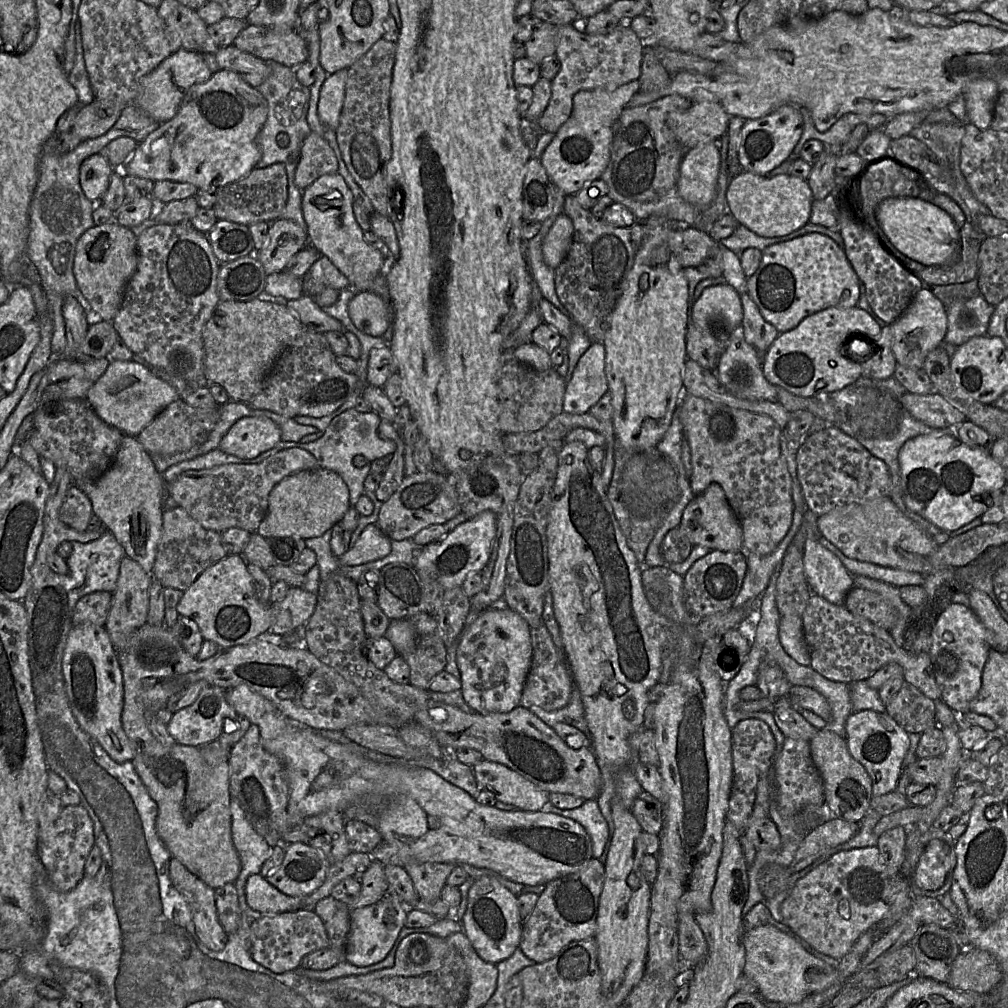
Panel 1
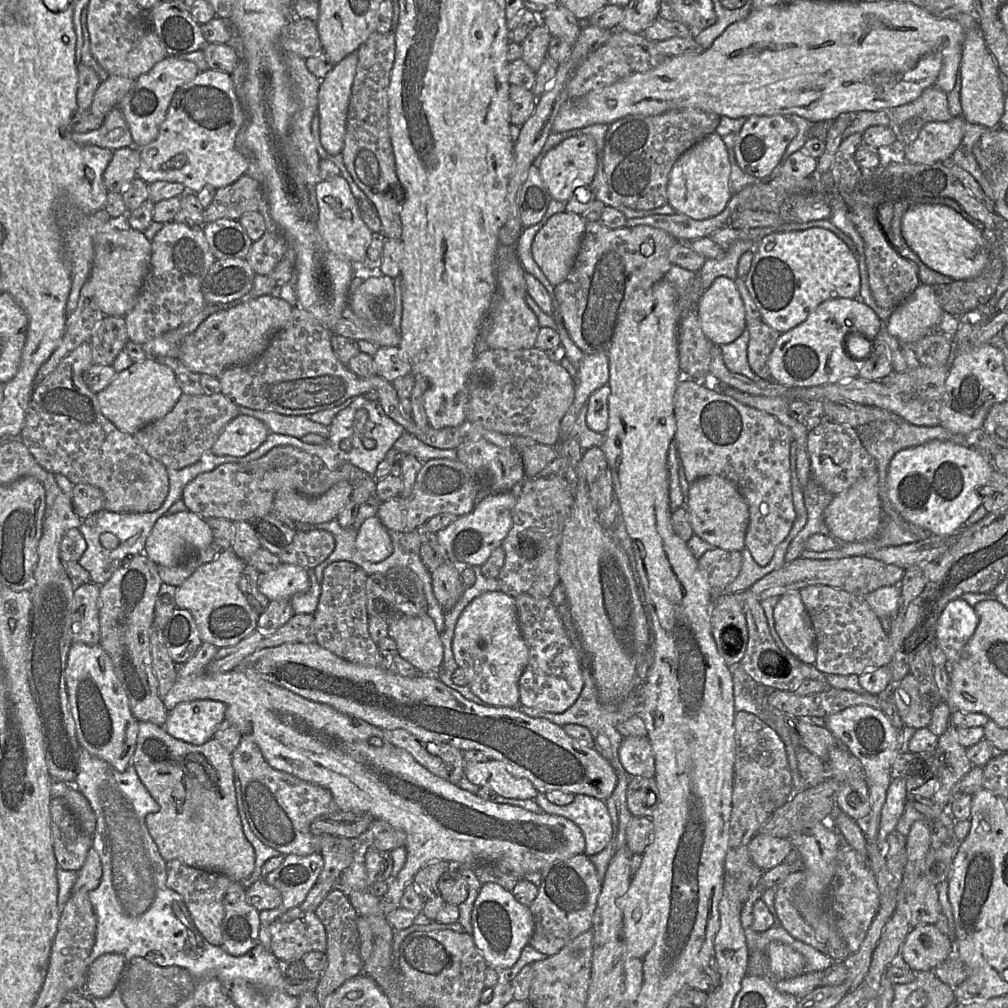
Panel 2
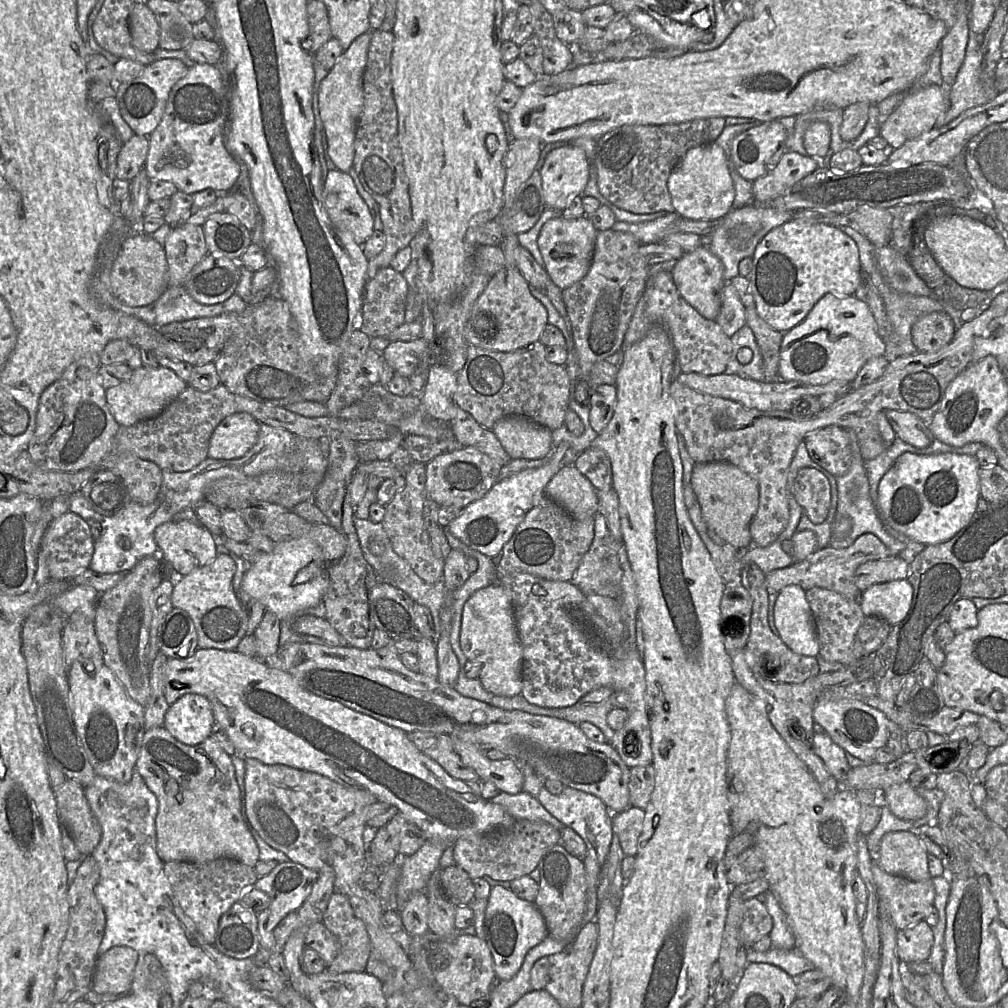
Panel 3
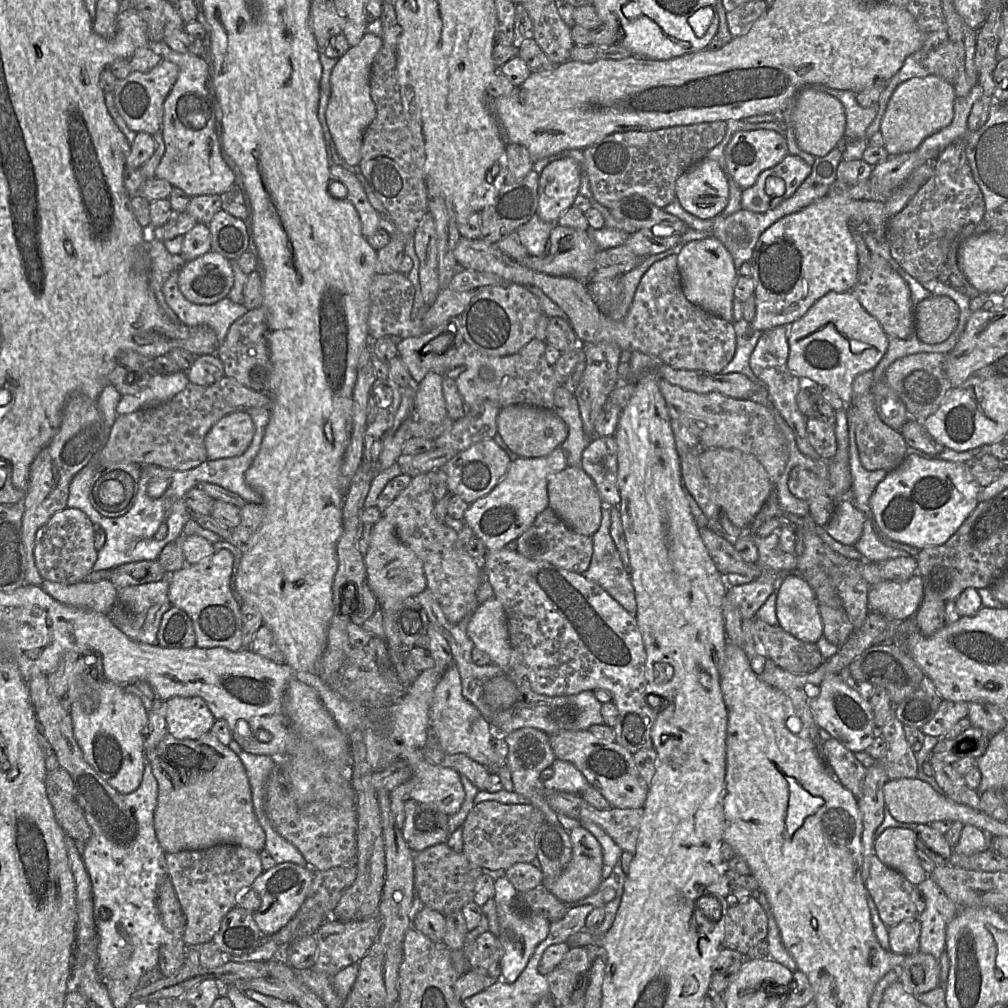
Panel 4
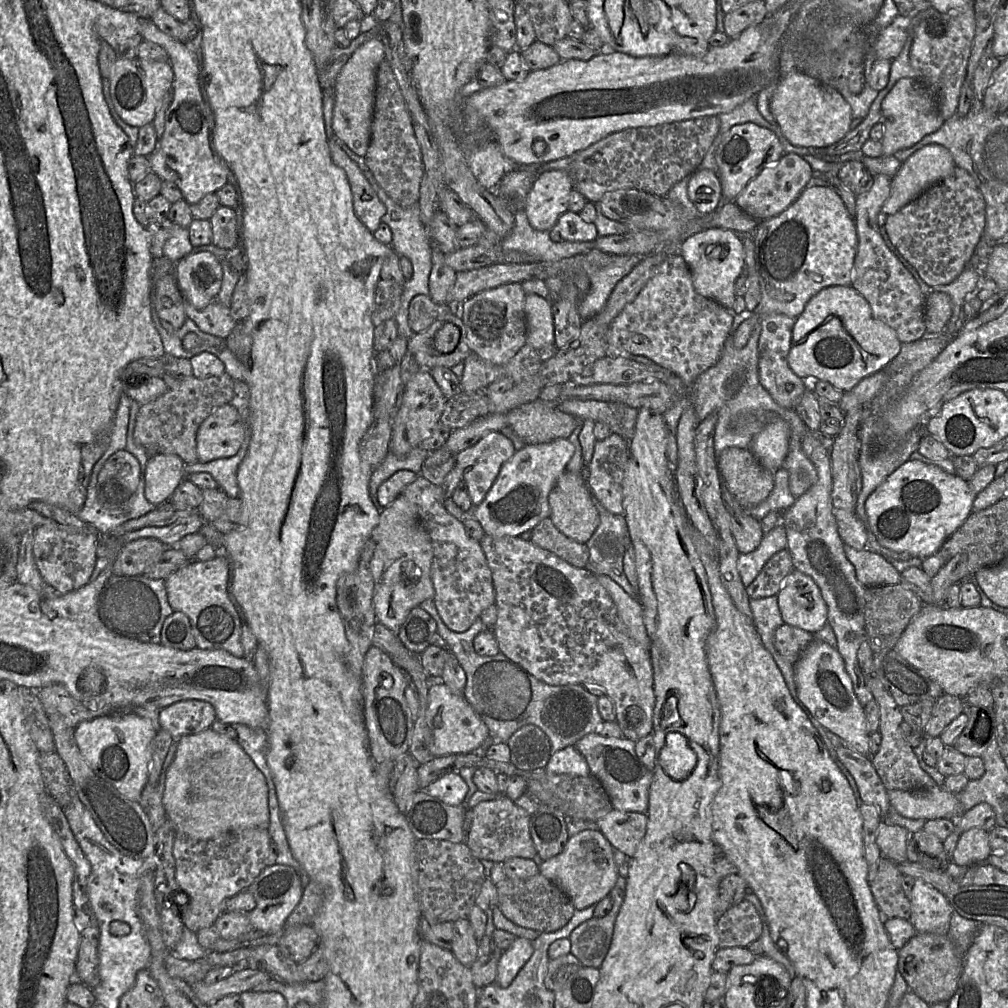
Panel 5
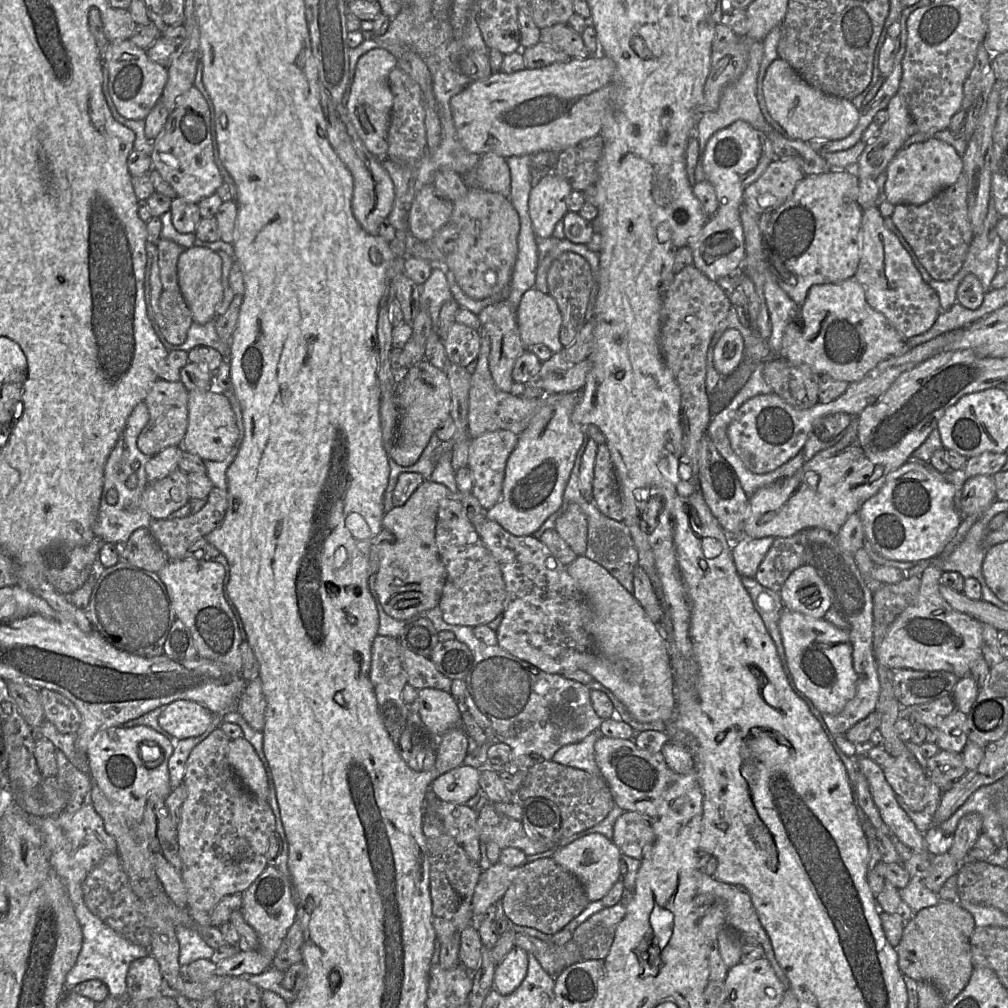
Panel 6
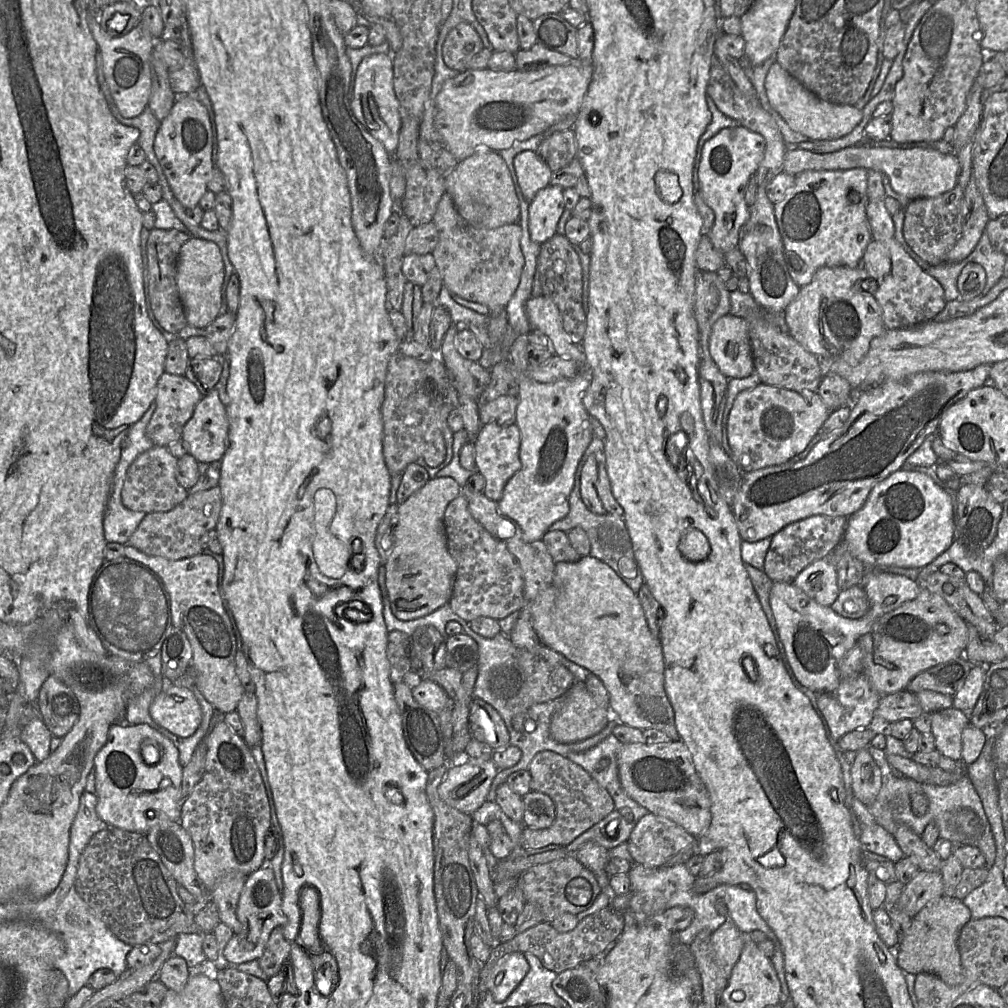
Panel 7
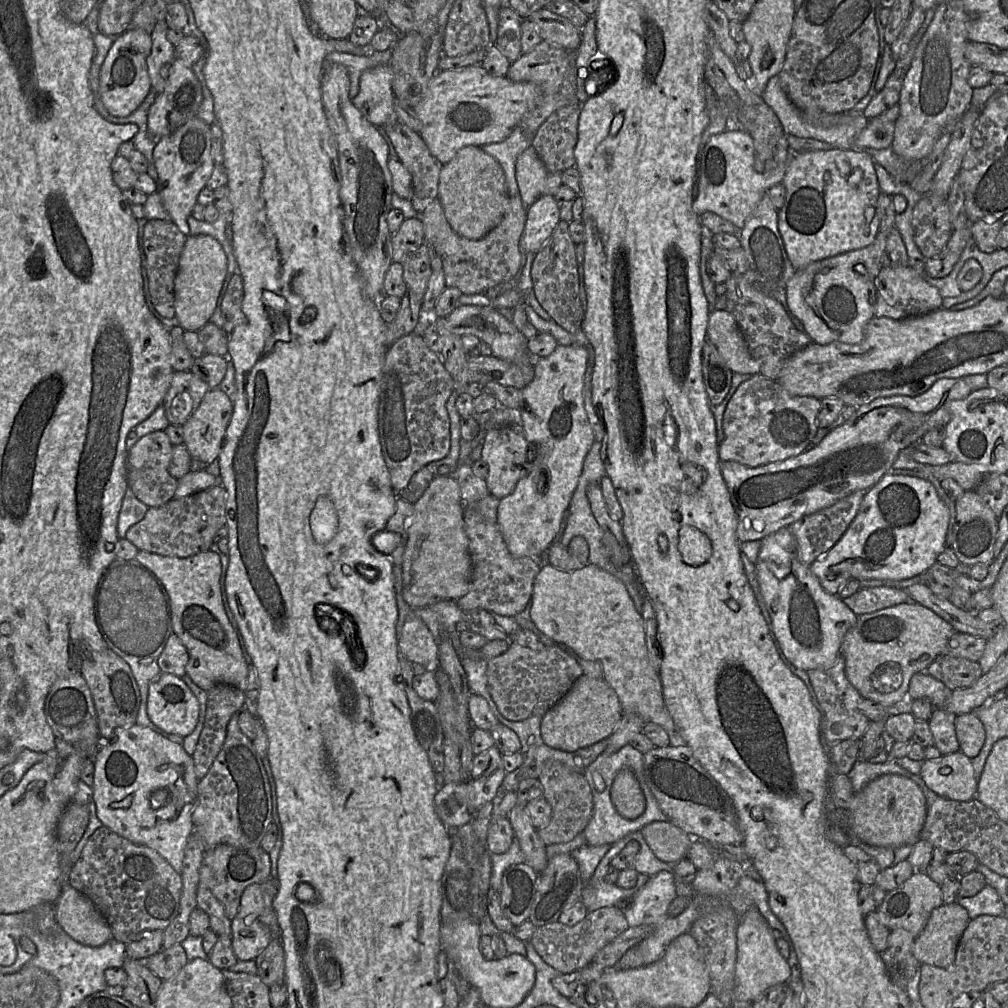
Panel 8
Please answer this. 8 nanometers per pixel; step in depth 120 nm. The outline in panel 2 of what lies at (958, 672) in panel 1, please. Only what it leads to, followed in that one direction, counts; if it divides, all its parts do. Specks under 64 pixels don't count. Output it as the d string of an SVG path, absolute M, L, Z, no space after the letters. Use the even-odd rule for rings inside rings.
M956 598L946 605L937 621L935 639L946 655L947 668L960 658L978 625L974 607L965 600Z

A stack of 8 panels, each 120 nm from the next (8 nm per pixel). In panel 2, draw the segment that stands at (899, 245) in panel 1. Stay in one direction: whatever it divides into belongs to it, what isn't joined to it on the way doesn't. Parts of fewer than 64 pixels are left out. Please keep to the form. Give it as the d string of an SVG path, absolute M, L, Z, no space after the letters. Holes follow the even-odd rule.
M945 205L910 206L902 216L901 230L909 247L924 264L953 280L977 277L989 260L989 245L982 231Z

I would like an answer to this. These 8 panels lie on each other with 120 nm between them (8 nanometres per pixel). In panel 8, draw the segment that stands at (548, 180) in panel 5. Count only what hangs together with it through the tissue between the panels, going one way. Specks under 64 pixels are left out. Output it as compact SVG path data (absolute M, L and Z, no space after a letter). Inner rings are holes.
M541 195L527 210L520 248L537 253L550 239L560 221L560 206L554 195Z

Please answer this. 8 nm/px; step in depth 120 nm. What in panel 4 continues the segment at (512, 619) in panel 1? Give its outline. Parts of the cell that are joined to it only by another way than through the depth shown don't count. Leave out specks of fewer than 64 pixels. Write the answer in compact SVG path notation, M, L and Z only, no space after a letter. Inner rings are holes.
M495 597L476 608L468 623L467 635L474 647L490 657L492 664L509 667L511 646L507 618L501 603Z

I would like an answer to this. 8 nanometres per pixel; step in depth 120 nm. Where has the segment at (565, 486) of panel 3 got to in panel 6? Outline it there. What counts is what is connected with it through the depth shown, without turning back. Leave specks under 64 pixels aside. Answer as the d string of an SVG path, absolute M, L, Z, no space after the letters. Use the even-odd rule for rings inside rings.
M570 503L556 520L554 529L577 556L584 555L587 545L588 521L581 508Z

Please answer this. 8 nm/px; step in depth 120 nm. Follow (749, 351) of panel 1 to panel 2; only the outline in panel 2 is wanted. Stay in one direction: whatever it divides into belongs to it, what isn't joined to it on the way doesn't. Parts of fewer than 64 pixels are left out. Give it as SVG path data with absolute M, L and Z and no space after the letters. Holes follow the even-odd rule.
M746 328L741 336L729 344L721 345L724 364L729 371L741 374L754 382L763 380L751 369L748 362L750 332Z

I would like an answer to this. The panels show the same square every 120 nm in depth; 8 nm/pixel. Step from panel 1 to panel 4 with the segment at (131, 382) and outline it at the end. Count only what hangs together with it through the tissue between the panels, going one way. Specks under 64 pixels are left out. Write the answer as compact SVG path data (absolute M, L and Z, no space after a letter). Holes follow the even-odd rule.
M178 371L173 374L155 373L151 375L147 387L139 393L122 395L117 404L116 411L118 415L122 415L159 405L184 390L188 383L186 371Z

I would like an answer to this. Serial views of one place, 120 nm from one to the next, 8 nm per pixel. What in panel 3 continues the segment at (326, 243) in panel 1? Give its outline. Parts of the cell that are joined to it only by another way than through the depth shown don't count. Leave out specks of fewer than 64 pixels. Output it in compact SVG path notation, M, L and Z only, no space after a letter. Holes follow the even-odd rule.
M328 172L323 204L333 225L351 232L358 245L363 246L374 232L373 216L347 172Z

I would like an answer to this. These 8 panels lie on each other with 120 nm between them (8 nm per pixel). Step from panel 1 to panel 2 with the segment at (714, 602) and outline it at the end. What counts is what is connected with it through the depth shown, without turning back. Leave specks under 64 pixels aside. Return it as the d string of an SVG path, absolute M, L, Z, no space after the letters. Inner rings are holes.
M714 548L698 558L698 565L715 596L725 593L727 586L738 576L742 566L741 551Z

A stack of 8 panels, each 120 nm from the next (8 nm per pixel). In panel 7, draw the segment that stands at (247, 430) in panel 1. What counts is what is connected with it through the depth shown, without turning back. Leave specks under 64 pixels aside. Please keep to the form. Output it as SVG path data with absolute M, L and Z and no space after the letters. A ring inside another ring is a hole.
M214 388L195 406L182 431L188 453L198 462L221 460L229 444L229 419L226 406Z

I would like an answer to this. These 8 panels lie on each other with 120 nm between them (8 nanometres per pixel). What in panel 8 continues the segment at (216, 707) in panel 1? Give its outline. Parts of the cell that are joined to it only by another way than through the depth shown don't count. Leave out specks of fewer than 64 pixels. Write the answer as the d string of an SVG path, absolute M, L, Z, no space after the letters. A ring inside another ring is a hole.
M161 672L149 685L147 714L161 730L186 737L197 724L199 703L181 677Z

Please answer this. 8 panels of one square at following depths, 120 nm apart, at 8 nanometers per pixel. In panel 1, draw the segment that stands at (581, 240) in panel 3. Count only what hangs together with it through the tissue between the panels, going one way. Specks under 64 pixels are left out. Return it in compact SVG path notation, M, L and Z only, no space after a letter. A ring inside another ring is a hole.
M558 215L542 243L546 265L556 269L566 258L573 241L574 227L569 216Z

